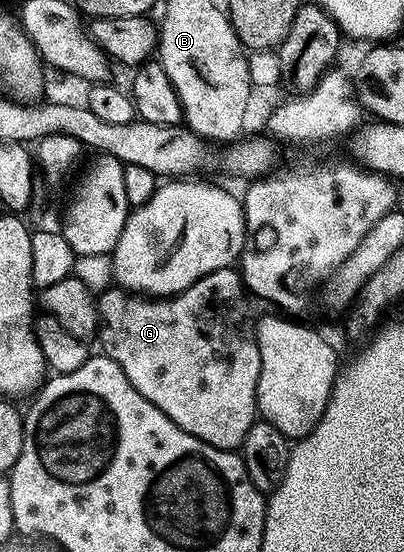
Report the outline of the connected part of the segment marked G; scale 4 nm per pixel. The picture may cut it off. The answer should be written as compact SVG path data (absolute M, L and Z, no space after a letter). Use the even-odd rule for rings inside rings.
M236 268L214 271L213 274L195 283L187 292L175 294L172 297L126 297L130 298L120 298L109 310L106 310L106 317L102 322L102 337L104 336L104 346L108 349L105 350L107 357L115 360L118 368L122 368L122 372L126 372L130 384L134 384L134 388L138 388L138 392L142 392L142 396L146 396L146 400L150 400L150 404L154 404L162 412L166 412L166 416L170 416L170 420L174 420L174 424L178 424L178 428L190 432L190 436L197 443L205 442L219 450L239 451L244 444L246 432L258 418L256 389L260 375L260 338L256 334L258 313L256 314L255 304L257 305L257 303L244 284L243 273Z

